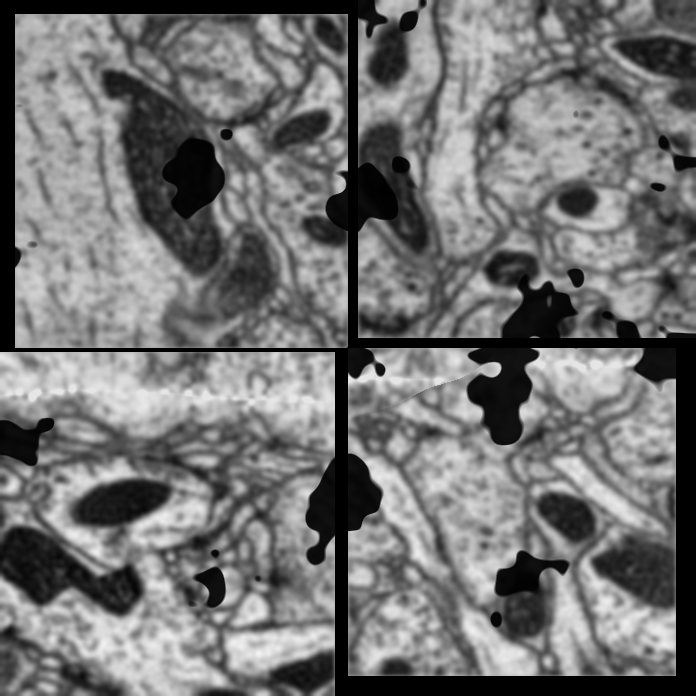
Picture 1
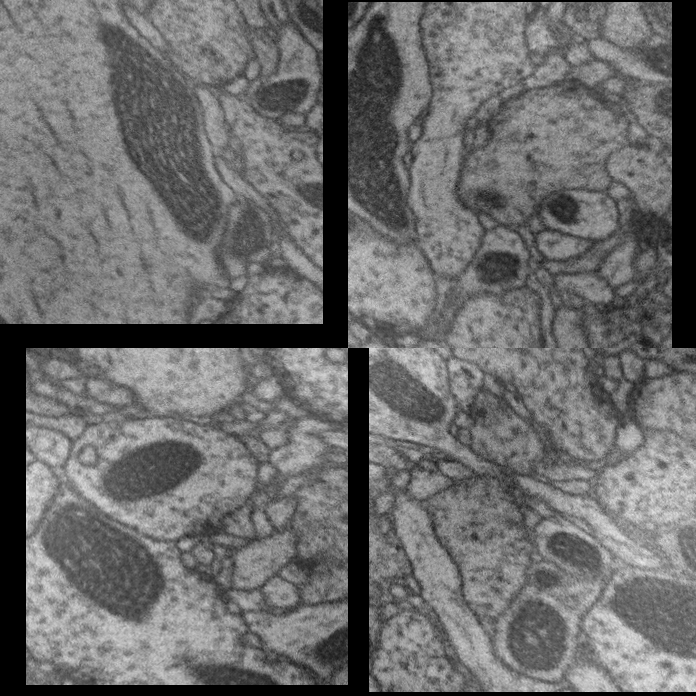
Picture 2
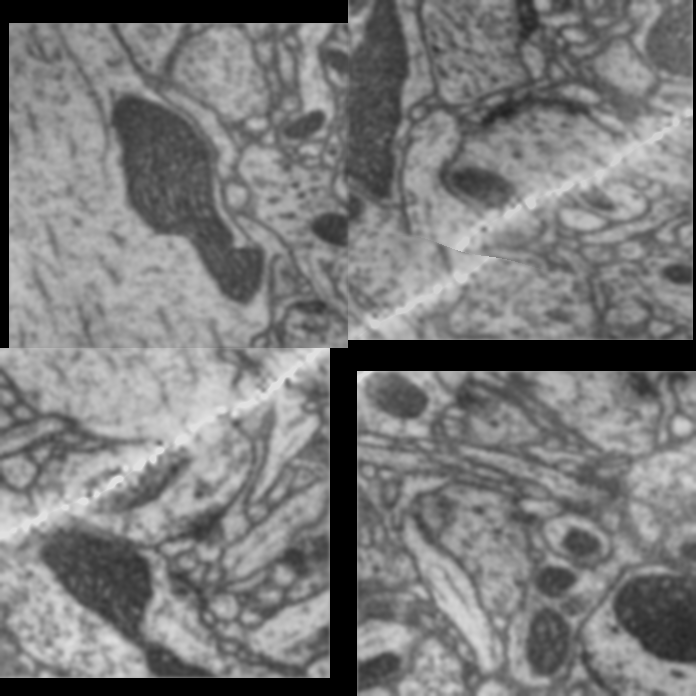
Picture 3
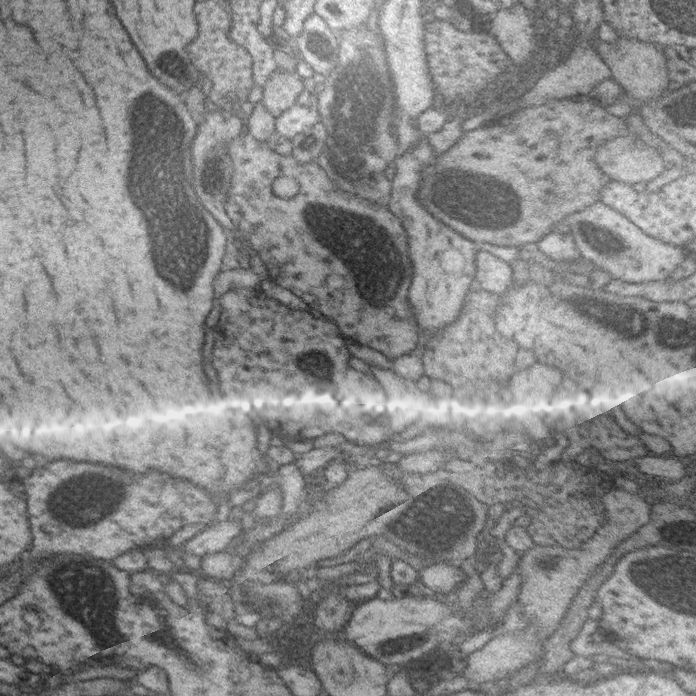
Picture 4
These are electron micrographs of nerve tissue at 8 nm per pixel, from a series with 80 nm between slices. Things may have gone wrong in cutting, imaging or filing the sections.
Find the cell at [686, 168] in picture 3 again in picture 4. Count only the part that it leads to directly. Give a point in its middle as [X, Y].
[625, 160]

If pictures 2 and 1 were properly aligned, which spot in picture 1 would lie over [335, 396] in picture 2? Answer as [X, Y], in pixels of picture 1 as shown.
[283, 417]

